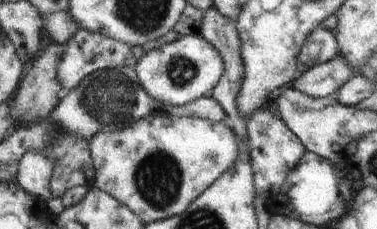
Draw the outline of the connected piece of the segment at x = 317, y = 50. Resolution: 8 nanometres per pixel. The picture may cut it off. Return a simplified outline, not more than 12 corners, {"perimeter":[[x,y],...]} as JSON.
{"perimeter":[[319,26],[305,38],[298,55],[299,73],[326,63],[338,44]]}

